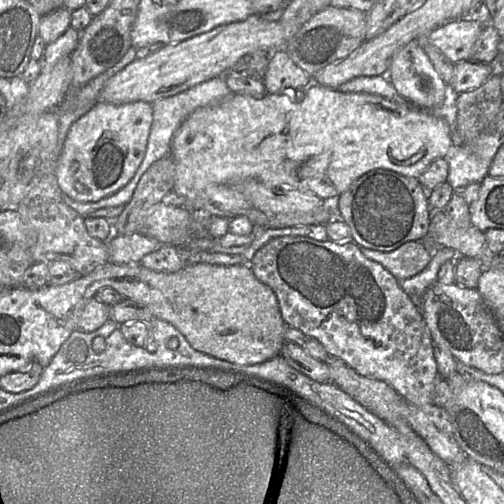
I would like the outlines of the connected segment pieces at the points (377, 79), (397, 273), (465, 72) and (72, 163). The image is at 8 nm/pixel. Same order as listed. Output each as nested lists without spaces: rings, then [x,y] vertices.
[[[383,75],[356,77],[338,86],[336,89],[347,93],[364,92],[376,94],[402,106],[412,105],[407,99],[398,94],[387,76]]]
[[[407,242],[391,252],[362,248],[361,252],[372,261],[380,263],[398,280],[412,278],[430,263],[433,253],[425,243]]]
[[[463,60],[454,63],[453,78],[448,84],[456,93],[472,90],[483,84],[493,75],[493,68],[488,63]]]
[[[97,101],[70,126],[56,164],[61,191],[78,202],[96,202],[123,188],[134,177],[145,155],[152,106],[135,101],[111,104]]]

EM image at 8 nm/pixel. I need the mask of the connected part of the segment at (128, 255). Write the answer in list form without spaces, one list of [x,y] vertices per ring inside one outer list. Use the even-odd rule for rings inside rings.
[[[143,233],[112,235],[107,241],[109,262],[117,264],[139,263],[143,256],[157,250],[162,244]]]

